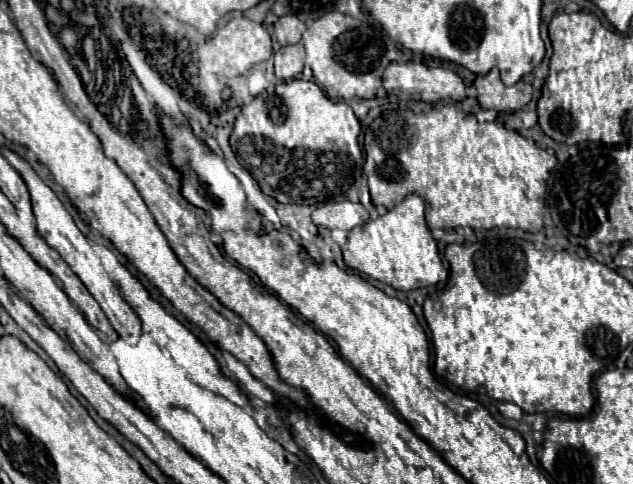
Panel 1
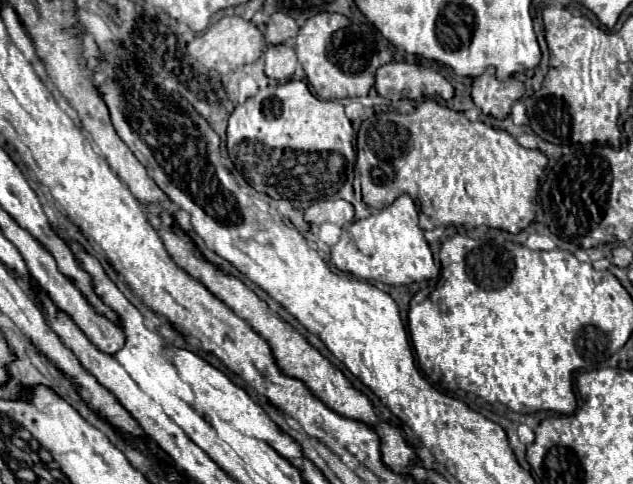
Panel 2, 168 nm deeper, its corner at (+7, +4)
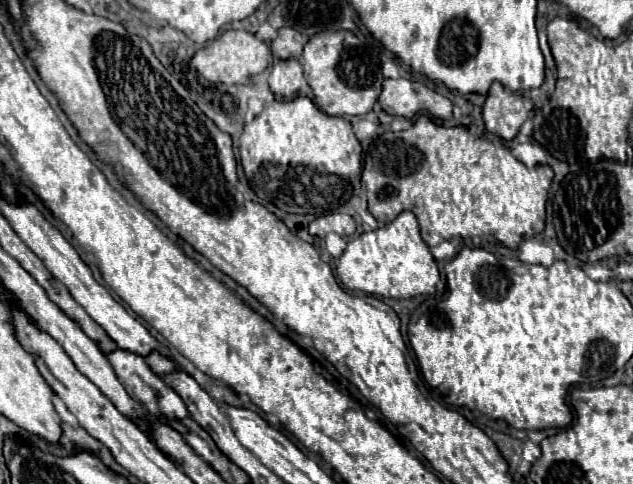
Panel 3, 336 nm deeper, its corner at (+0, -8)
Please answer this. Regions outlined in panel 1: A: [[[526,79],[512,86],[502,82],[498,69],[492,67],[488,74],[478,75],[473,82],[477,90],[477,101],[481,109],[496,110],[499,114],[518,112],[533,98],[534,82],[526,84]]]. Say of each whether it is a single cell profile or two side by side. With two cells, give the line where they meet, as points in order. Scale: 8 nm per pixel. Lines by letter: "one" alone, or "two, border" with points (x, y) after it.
A: one

